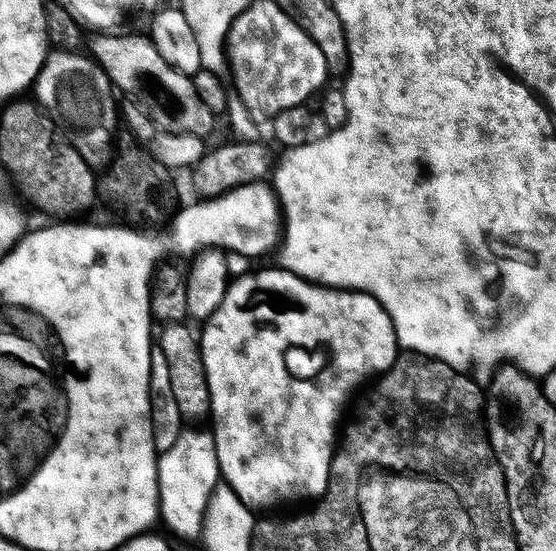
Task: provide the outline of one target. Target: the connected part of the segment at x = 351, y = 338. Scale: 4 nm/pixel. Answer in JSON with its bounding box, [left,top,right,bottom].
[213,268,401,512]

